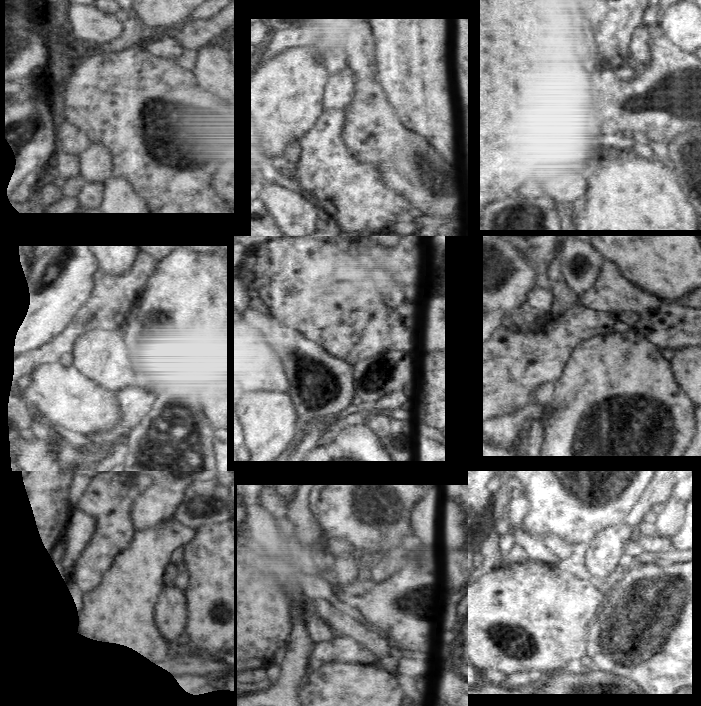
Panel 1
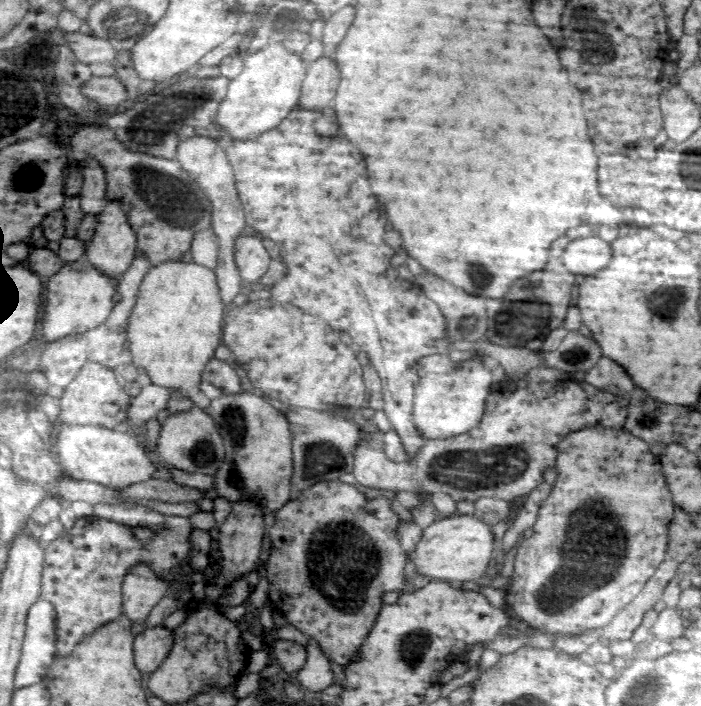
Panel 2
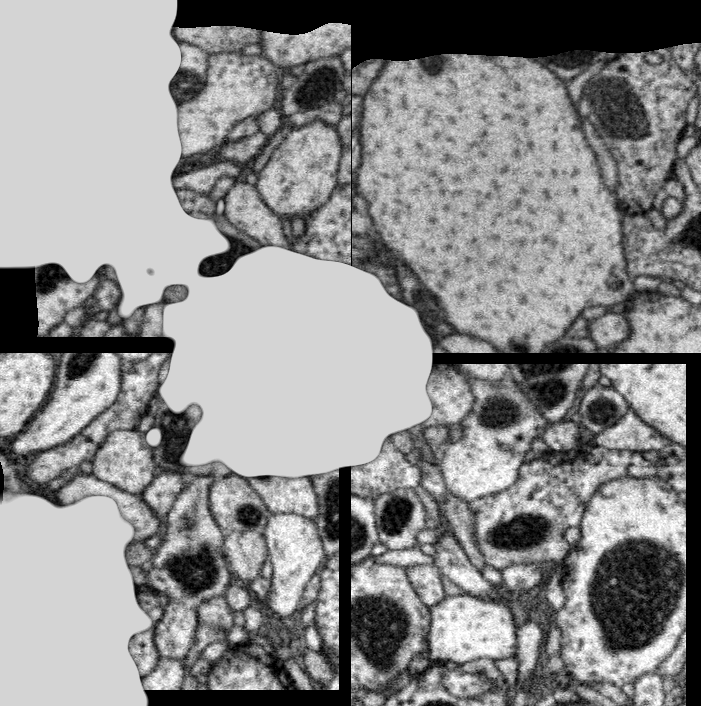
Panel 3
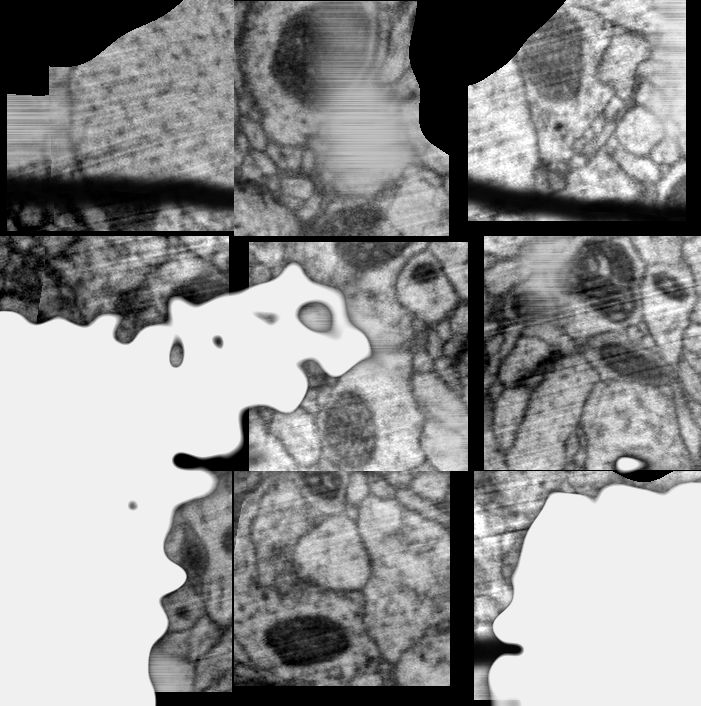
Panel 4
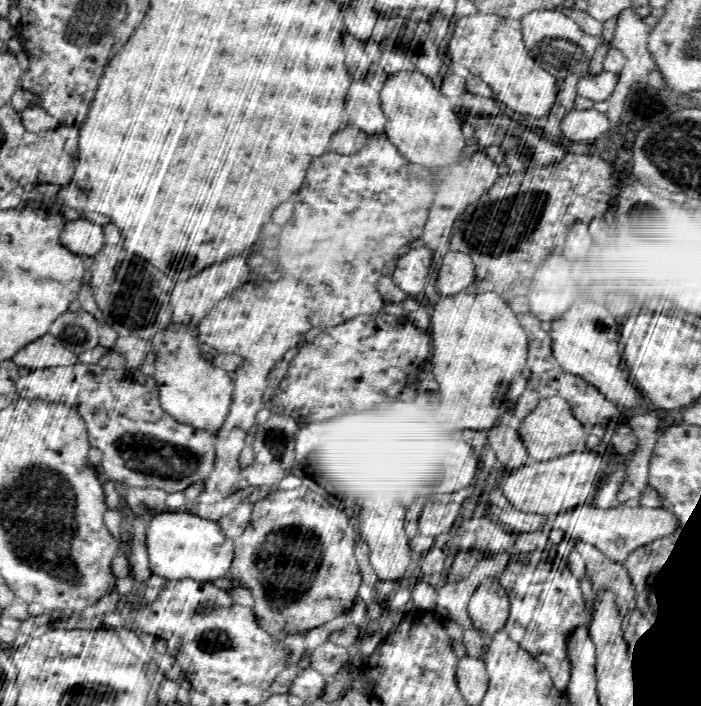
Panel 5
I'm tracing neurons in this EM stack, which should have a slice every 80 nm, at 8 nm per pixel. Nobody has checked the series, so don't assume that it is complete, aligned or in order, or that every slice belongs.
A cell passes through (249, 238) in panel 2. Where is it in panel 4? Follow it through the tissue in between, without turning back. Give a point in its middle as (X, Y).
(462, 263)

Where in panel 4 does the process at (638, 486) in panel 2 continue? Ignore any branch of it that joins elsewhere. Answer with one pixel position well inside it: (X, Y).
(311, 36)

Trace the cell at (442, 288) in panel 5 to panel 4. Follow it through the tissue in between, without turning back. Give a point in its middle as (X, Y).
(422, 287)

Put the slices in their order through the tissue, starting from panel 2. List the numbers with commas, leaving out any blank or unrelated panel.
2, 5, 3, 1, 4

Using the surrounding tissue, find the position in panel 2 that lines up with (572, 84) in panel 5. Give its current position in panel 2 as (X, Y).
(103, 47)

